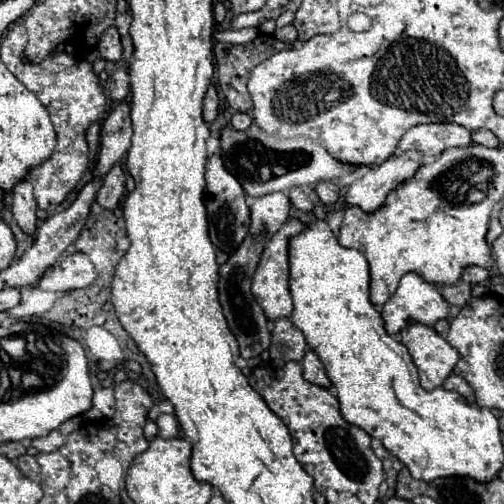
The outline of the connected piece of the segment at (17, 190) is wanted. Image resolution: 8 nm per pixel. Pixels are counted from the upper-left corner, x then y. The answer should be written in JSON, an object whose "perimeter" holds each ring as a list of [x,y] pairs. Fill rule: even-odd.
{"perimeter":[[[21,180],[13,190],[11,190],[11,212],[21,230],[29,236],[35,236],[37,230],[37,202],[33,196],[33,188],[29,180]]]}

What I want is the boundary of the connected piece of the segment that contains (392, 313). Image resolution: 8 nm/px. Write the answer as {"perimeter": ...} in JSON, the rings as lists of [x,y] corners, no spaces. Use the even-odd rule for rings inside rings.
{"perimeter":[[[407,272],[395,294],[381,308],[385,330],[389,334],[399,334],[409,322],[421,322],[433,326],[437,320],[447,318],[449,304],[439,294],[435,284],[423,280],[415,272]]]}

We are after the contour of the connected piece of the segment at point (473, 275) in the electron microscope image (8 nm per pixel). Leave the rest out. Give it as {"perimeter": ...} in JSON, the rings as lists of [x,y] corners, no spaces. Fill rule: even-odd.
{"perimeter":[[[469,266],[469,268],[463,272],[463,280],[469,282],[469,284],[481,284],[487,276],[489,276],[489,270],[477,268],[477,266]]]}

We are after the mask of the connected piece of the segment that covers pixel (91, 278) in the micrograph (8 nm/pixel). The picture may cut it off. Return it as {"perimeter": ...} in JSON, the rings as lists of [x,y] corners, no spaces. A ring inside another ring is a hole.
{"perimeter":[[[75,252],[63,258],[63,262],[55,268],[49,268],[41,280],[39,288],[41,290],[61,290],[69,292],[75,288],[87,288],[97,280],[95,266],[83,252]]]}

